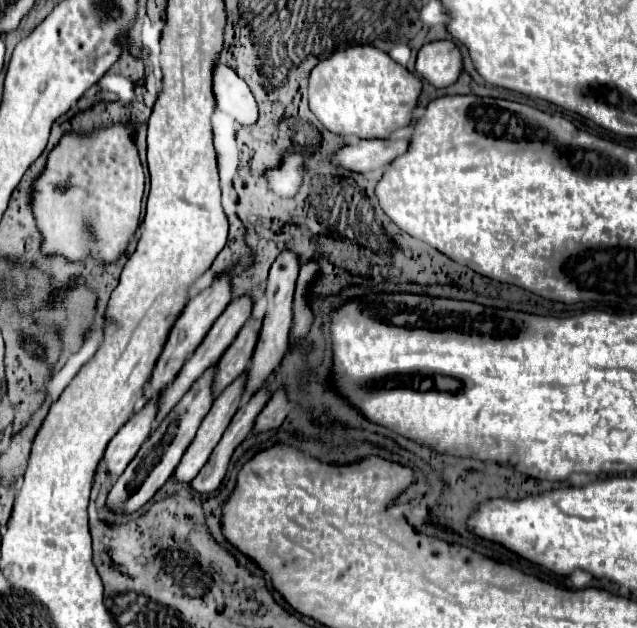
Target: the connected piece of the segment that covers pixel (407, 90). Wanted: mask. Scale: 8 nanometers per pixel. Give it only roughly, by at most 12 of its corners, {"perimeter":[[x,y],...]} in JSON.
{"perimeter":[[372,45],[312,69],[308,105],[336,135],[412,123],[420,79]]}

